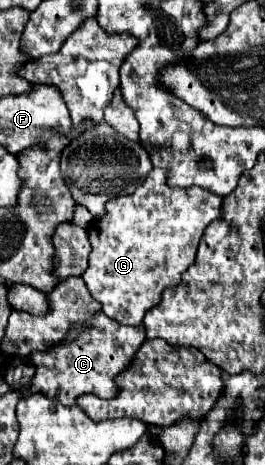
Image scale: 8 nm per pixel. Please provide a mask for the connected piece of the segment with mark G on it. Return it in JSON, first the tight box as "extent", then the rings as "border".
{"extent":[81,167,223,325],"border":[[[153,167],[147,179],[131,195],[117,195],[105,205],[105,215],[97,219],[89,231],[91,255],[89,267],[81,275],[91,297],[101,303],[103,313],[123,325],[141,325],[143,315],[159,303],[161,293],[167,287],[179,283],[183,271],[195,261],[197,245],[213,219],[221,217],[223,197],[203,191],[201,187],[171,187],[167,183],[167,171]]]}

